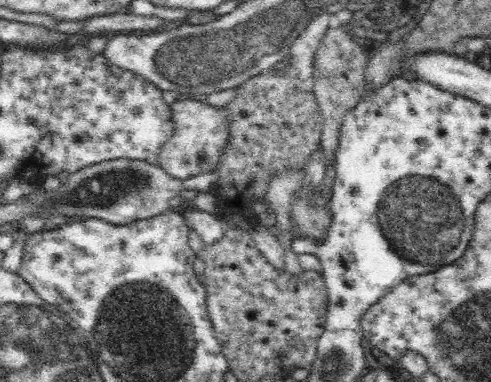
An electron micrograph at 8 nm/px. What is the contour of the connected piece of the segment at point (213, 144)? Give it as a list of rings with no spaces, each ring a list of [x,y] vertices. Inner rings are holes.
[[[192,94],[171,105],[176,135],[161,150],[159,165],[177,179],[184,180],[199,173],[213,172],[224,161],[224,155],[232,147],[232,127],[235,126],[235,119],[230,106],[211,105],[207,99],[207,95]]]

